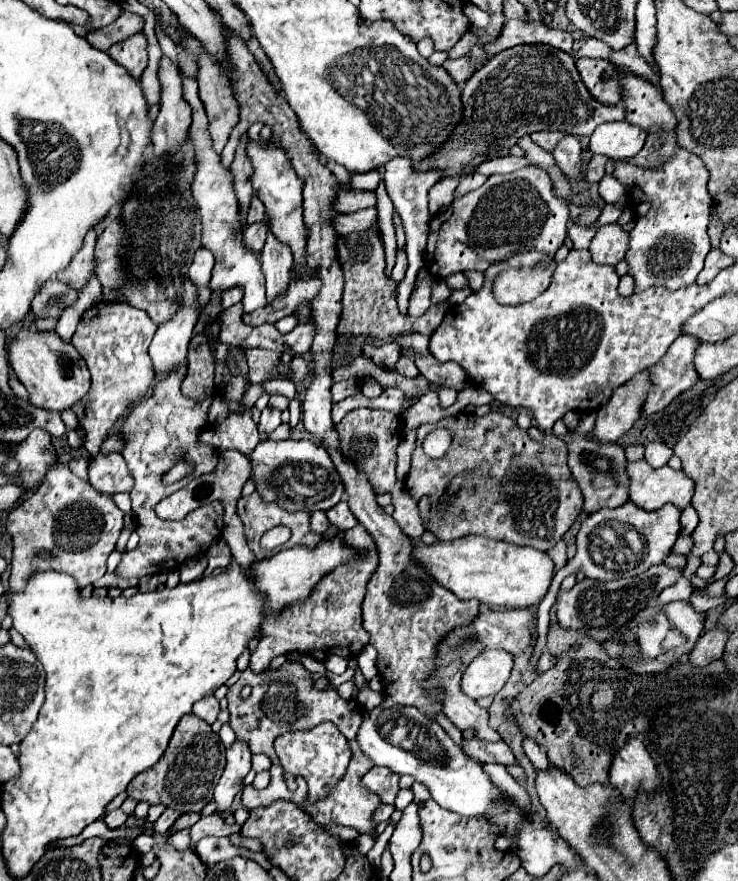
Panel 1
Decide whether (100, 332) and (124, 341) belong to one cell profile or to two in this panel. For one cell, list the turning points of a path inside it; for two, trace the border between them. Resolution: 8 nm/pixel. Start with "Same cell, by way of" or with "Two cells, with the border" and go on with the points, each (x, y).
Same cell, by way of (104, 340), (116, 335)

